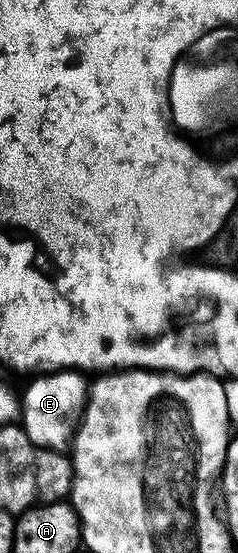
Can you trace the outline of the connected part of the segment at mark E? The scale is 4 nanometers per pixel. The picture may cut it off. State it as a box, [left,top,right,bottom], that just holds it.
[21,370,87,450]

